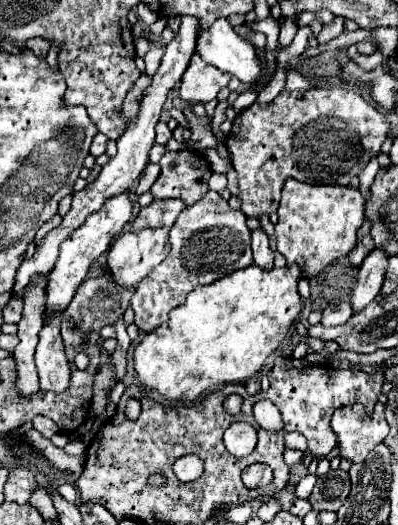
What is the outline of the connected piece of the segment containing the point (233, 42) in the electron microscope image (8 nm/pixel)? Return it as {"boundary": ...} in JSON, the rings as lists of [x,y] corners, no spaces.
{"boundary":[[[226,18],[222,20],[216,20],[208,30],[200,30],[200,36],[198,36],[198,54],[214,64],[216,68],[220,68],[222,72],[228,72],[232,76],[236,76],[242,84],[250,84],[250,86],[258,86],[262,82],[262,64],[260,64],[260,58],[254,50],[254,46],[246,40],[242,40],[238,36],[238,32],[228,24]]]}

